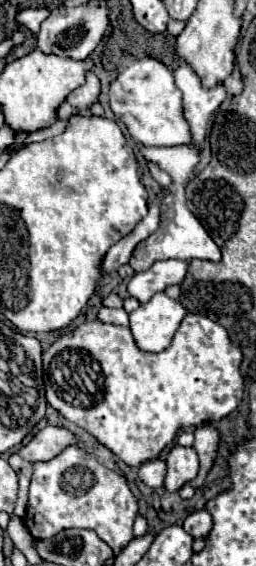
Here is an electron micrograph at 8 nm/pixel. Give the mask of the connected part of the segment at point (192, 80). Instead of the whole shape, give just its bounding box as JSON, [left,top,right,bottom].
[175,62,225,152]

